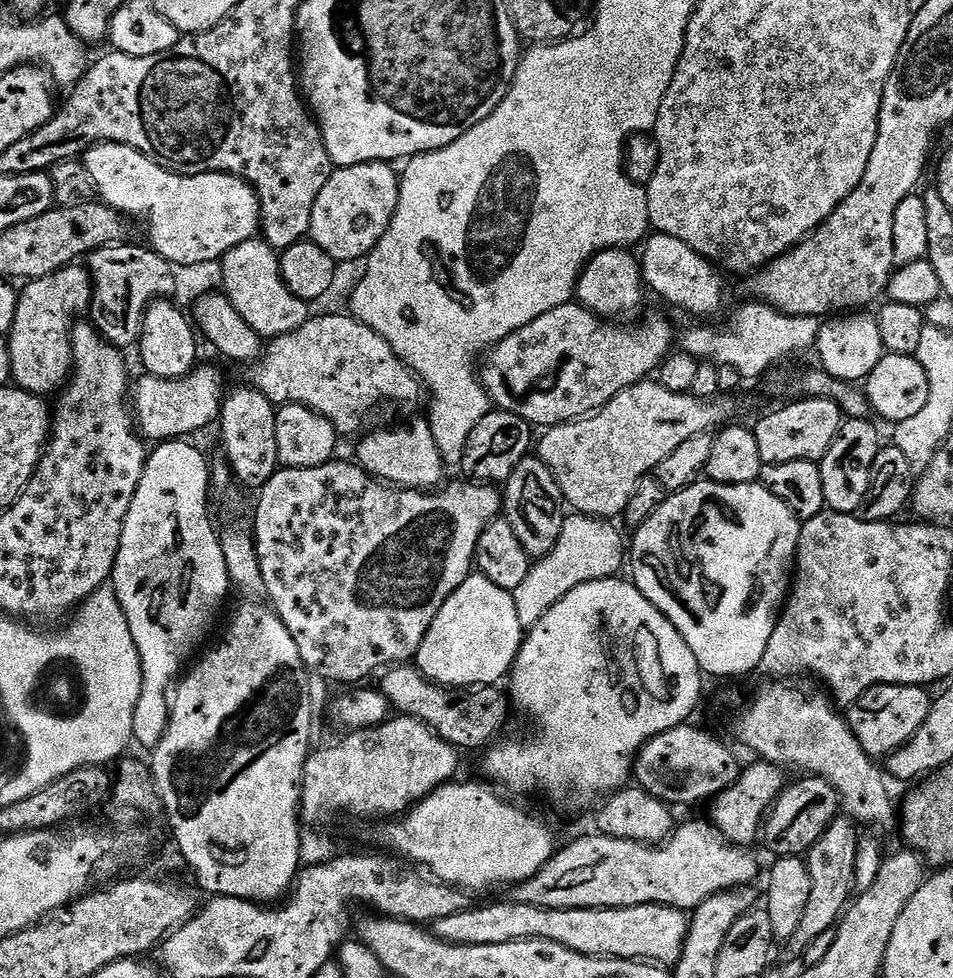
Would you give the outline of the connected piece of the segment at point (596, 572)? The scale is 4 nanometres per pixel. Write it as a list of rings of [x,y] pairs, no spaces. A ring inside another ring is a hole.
[[[572,514],[565,519],[562,534],[550,554],[539,557],[526,574],[522,586],[512,593],[514,606],[518,606],[518,618],[527,630],[535,626],[570,590],[595,580],[610,580],[626,564],[626,536],[615,528],[615,523],[599,516]]]

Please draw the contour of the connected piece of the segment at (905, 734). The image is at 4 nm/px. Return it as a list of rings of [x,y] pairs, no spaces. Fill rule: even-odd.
[[[879,684],[866,690],[866,694],[858,698],[858,702],[851,704],[846,712],[848,725],[869,756],[887,757],[889,752],[896,751],[907,740],[911,740],[914,734],[918,734],[922,722],[926,722],[932,709],[933,697],[928,696],[928,692],[927,687],[919,684]]]

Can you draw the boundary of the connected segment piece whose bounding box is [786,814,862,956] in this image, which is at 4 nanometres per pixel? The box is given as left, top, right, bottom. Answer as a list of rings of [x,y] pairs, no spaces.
[[[841,814],[826,830],[826,834],[822,834],[820,841],[806,853],[810,870],[810,899],[802,914],[802,926],[798,926],[795,936],[786,944],[794,955],[802,955],[819,936],[827,937],[840,923],[854,896],[854,858],[858,858],[861,839],[862,832],[856,821],[847,814]]]

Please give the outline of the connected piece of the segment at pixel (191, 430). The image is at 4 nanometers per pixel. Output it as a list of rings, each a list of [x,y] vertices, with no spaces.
[[[201,363],[184,376],[178,378],[158,378],[147,374],[134,384],[130,400],[134,405],[134,415],[143,439],[148,442],[163,442],[192,438],[195,432],[217,423],[224,403],[226,387],[224,376],[212,364]]]

